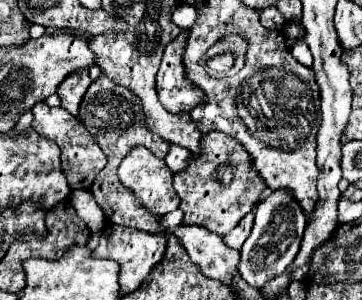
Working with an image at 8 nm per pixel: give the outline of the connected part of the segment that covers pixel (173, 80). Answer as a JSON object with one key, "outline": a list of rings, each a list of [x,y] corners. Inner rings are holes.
{"outline":[[[182,32],[170,46],[166,46],[160,70],[156,74],[156,92],[162,106],[172,112],[190,112],[198,98],[202,98],[202,90],[198,86],[186,82],[184,66],[182,66],[182,46],[186,42],[186,32]]]}

